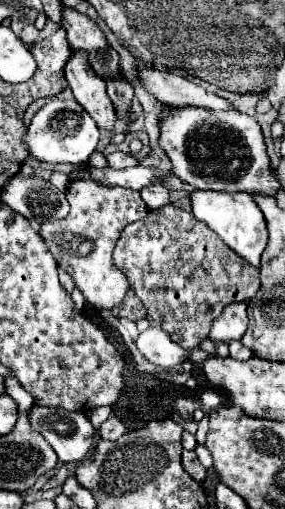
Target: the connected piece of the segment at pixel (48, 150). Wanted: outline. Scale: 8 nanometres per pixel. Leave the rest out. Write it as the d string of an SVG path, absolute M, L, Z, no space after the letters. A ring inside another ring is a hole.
M54 99L54 101L50 101L50 103L46 103L42 109L38 109L38 113L32 117L30 125L26 127L26 133L24 133L22 141L24 141L26 149L28 149L28 155L30 155L34 161L38 161L38 163L50 163L50 165L64 165L64 163L66 163L66 165L78 167L78 165L88 163L90 155L96 151L98 135L100 135L100 131L98 131L98 127L96 127L96 123L90 119L90 115L86 115L86 111L84 111L76 101L70 102ZM62 109L68 109L68 111L72 111L72 113L78 113L78 115L80 115L80 127L76 129L74 135L62 135L62 133L58 133L58 131L54 131L54 129L50 127L52 117L56 117L56 113L62 111Z

